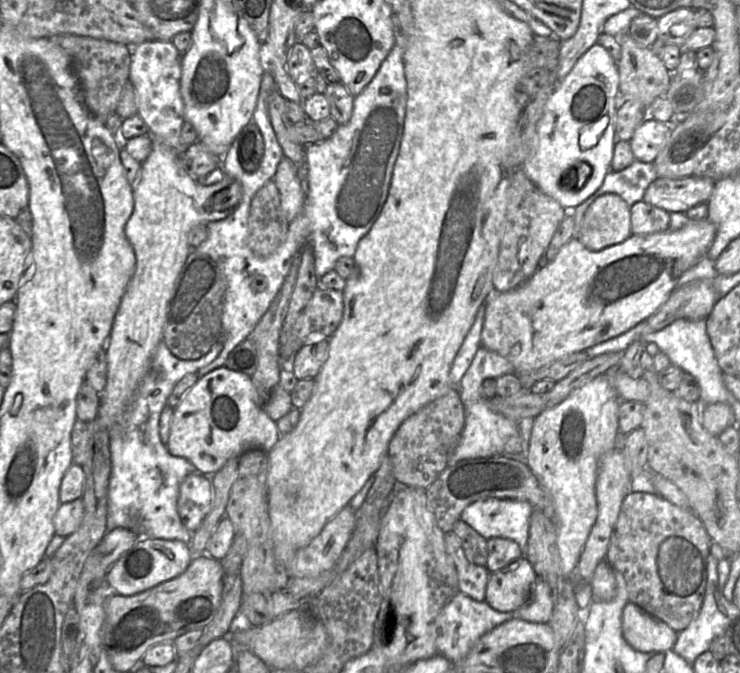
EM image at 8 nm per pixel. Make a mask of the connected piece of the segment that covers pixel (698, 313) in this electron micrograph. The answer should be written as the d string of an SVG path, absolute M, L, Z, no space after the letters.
M699 280L677 287L659 310L646 320L648 327L659 331L679 319L706 319L718 299L713 280Z

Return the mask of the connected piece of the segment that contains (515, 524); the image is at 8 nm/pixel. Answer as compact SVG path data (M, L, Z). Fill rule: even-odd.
M488 498L467 506L460 520L486 540L505 538L516 542L526 557L533 510L526 501Z

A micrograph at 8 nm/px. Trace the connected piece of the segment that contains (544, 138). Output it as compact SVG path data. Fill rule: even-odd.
M595 43L577 60L545 104L538 123L535 152L523 162L521 169L543 193L567 211L572 211L592 196L611 170L614 146L618 140L618 95L617 64L602 45ZM580 163L590 165L591 173L583 187L576 189L578 169L567 179L566 172L575 169ZM566 185L569 185L569 189L566 189Z

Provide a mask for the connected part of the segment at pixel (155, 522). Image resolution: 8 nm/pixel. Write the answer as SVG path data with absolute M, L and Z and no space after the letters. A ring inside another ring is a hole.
M164 341L160 342L155 349L150 367L139 383L132 402L109 429L112 472L108 491L108 531L123 527L134 531L140 538L180 540L186 544L191 542L193 533L183 525L177 502L181 483L189 474L197 471L187 459L169 453L160 438L159 422L174 386L187 374L197 373L208 364L210 363L205 362L203 357L197 360L178 359L170 352Z

